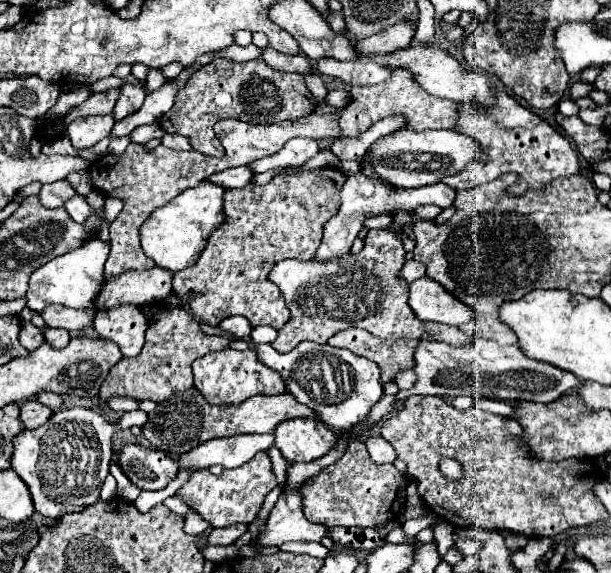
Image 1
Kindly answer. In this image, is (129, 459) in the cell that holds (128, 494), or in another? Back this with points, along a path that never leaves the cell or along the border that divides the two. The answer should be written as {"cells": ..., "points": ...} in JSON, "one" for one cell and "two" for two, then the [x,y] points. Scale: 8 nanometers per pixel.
{"cells":"two","points":[[115,460],[122,468],[122,471],[124,471],[124,473],[131,479],[131,481],[142,490]]}

